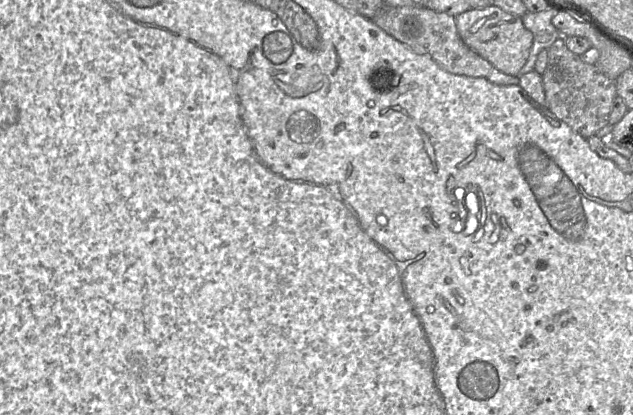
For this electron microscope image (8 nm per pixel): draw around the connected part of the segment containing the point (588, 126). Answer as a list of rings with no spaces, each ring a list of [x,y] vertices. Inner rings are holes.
[[[559,37],[549,48],[549,58],[545,72],[542,74],[546,107],[560,120],[570,126],[584,138],[595,135],[609,124],[609,115],[613,100],[617,96],[616,81],[605,76],[595,65],[588,64],[581,56],[571,52],[566,45],[566,37]]]

